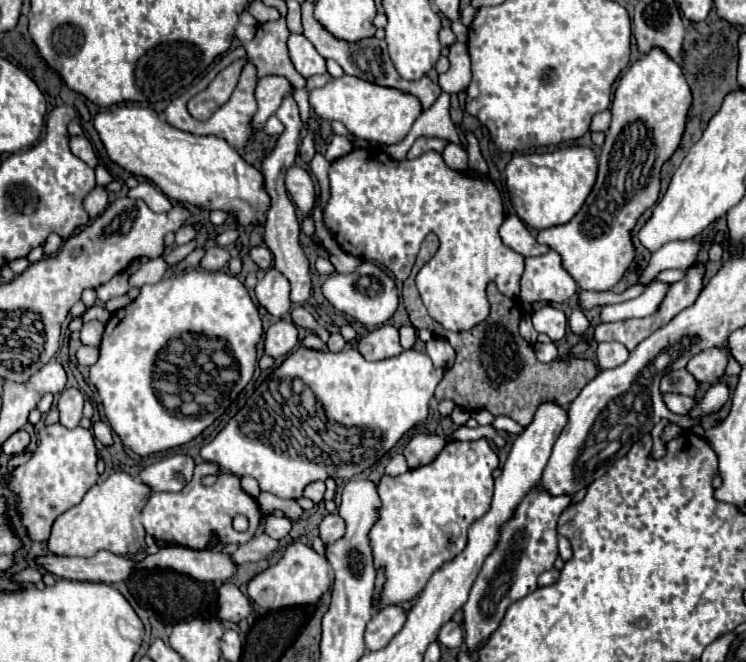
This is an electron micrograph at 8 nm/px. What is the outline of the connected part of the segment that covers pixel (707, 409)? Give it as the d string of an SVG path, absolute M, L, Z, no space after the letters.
M718 382L718 384L714 384L714 386L708 388L708 392L704 394L704 398L702 398L702 400L696 404L696 408L690 412L690 416L700 418L702 414L714 412L714 410L722 408L722 404L726 402L726 398L728 398L728 386Z

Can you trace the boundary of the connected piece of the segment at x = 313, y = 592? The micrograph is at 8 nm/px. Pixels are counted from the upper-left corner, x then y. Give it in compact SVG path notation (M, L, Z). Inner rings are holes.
M294 542L286 548L284 556L278 564L270 566L262 574L258 574L248 584L248 596L254 604L260 604L264 608L276 610L282 606L308 606L316 604L324 592L330 588L330 576L328 576L328 562L324 556L316 554L310 546L302 542Z

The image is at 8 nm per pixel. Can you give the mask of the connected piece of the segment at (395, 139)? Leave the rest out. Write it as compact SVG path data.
M346 74L342 78L334 78L324 88L313 89L310 92L310 106L324 120L340 120L354 136L382 144L400 144L422 112L422 104L416 96L410 96L398 88L382 88Z

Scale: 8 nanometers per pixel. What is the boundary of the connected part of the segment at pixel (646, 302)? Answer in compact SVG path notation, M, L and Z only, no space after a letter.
M654 282L646 288L644 294L640 294L634 300L628 302L620 302L620 304L608 304L602 306L600 312L600 320L602 322L616 322L616 320L628 320L628 318L644 318L650 316L658 310L664 294L666 294L668 284L662 282Z

